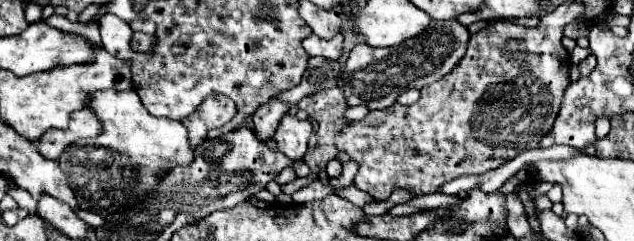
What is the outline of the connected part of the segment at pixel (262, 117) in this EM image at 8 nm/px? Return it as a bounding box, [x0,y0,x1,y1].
[252,97,290,141]

